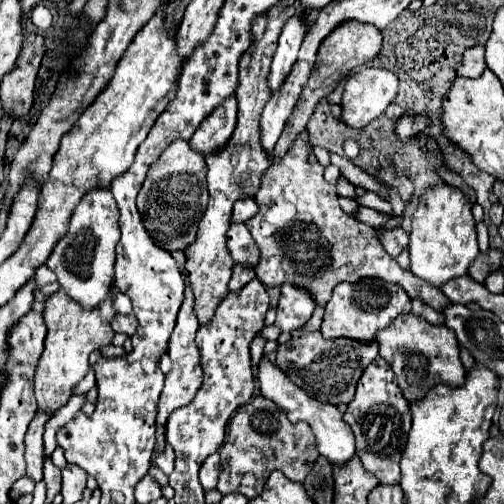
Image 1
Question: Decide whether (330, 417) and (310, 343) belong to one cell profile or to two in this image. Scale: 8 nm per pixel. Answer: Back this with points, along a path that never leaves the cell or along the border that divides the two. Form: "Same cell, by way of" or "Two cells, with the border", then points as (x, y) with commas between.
Two cells, with the border (275, 363), (286, 373), (294, 385), (300, 387), (310, 397), (322, 403), (332, 403), (332, 405), (337, 406)

